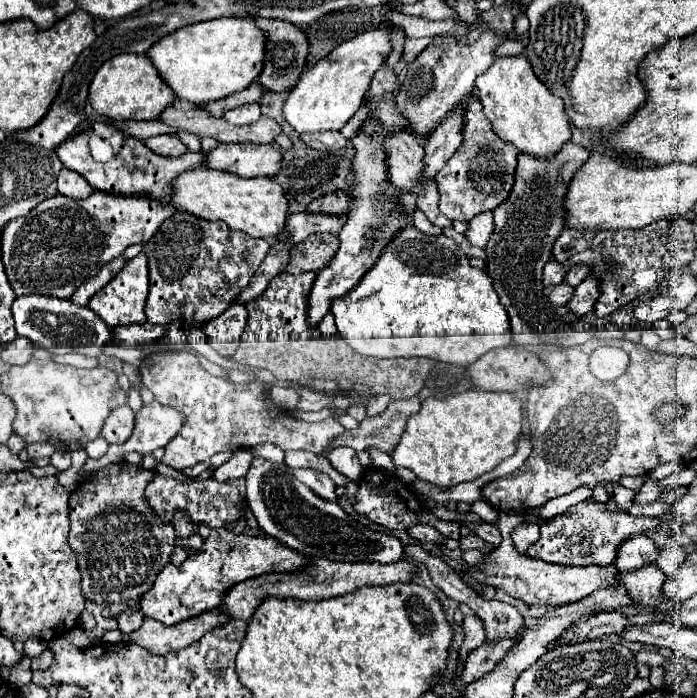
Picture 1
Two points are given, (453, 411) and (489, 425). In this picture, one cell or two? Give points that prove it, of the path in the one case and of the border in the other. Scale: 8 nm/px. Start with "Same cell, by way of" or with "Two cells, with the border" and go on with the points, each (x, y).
Same cell, by way of (470, 424)

